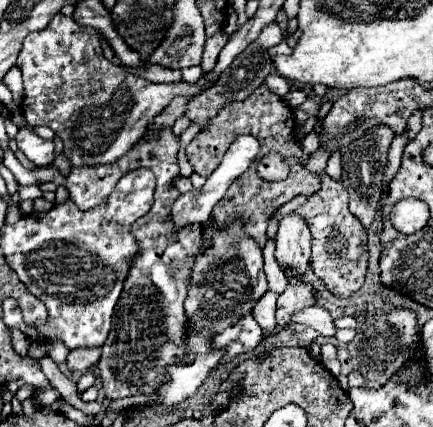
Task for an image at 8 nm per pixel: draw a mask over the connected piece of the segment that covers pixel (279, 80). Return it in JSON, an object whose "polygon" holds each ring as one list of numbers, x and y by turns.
{"polygon":[[268,74,266,86,268,86,274,94,278,94,278,96,284,96,284,94,290,90,288,82,286,82,282,76,278,76,278,74]]}

